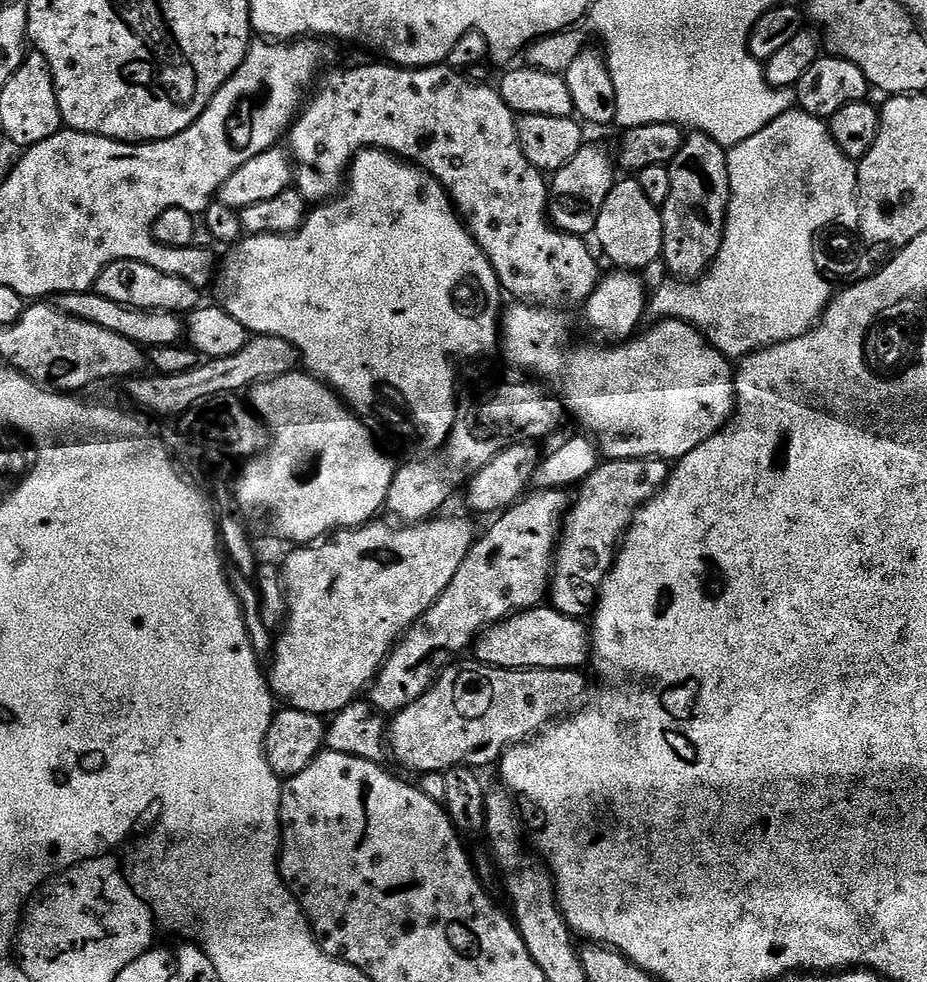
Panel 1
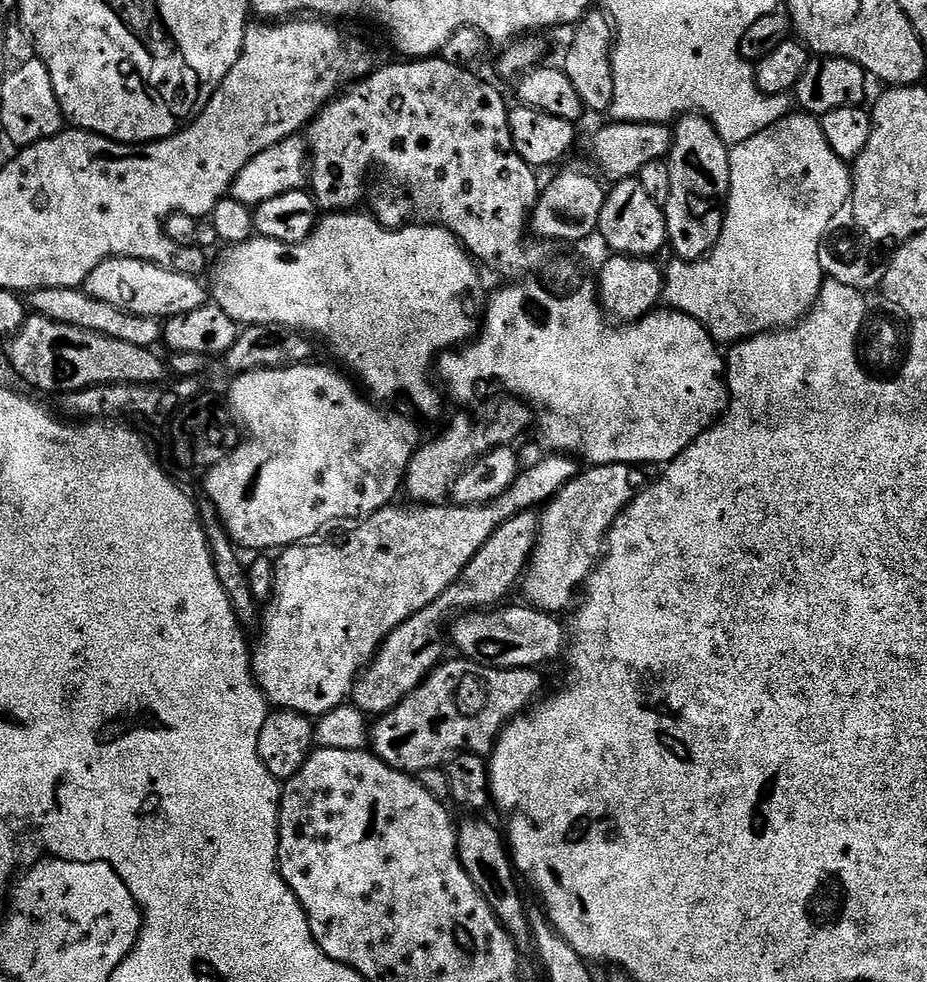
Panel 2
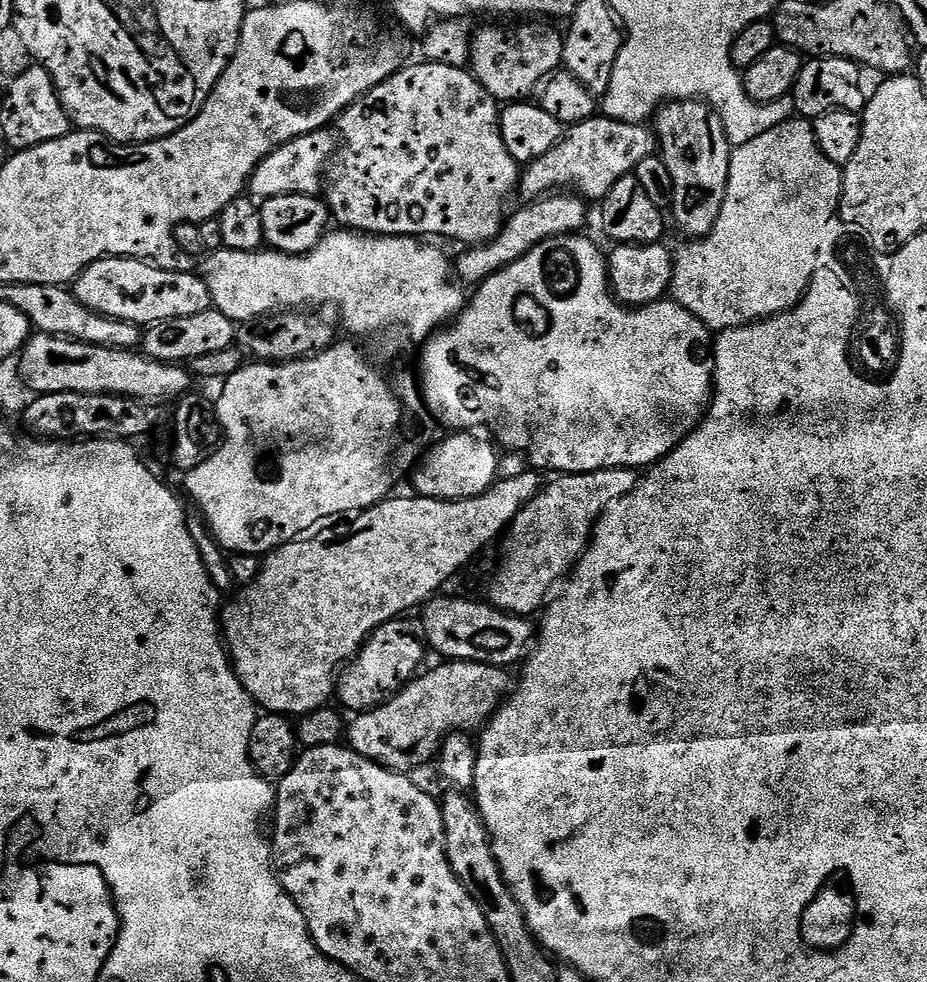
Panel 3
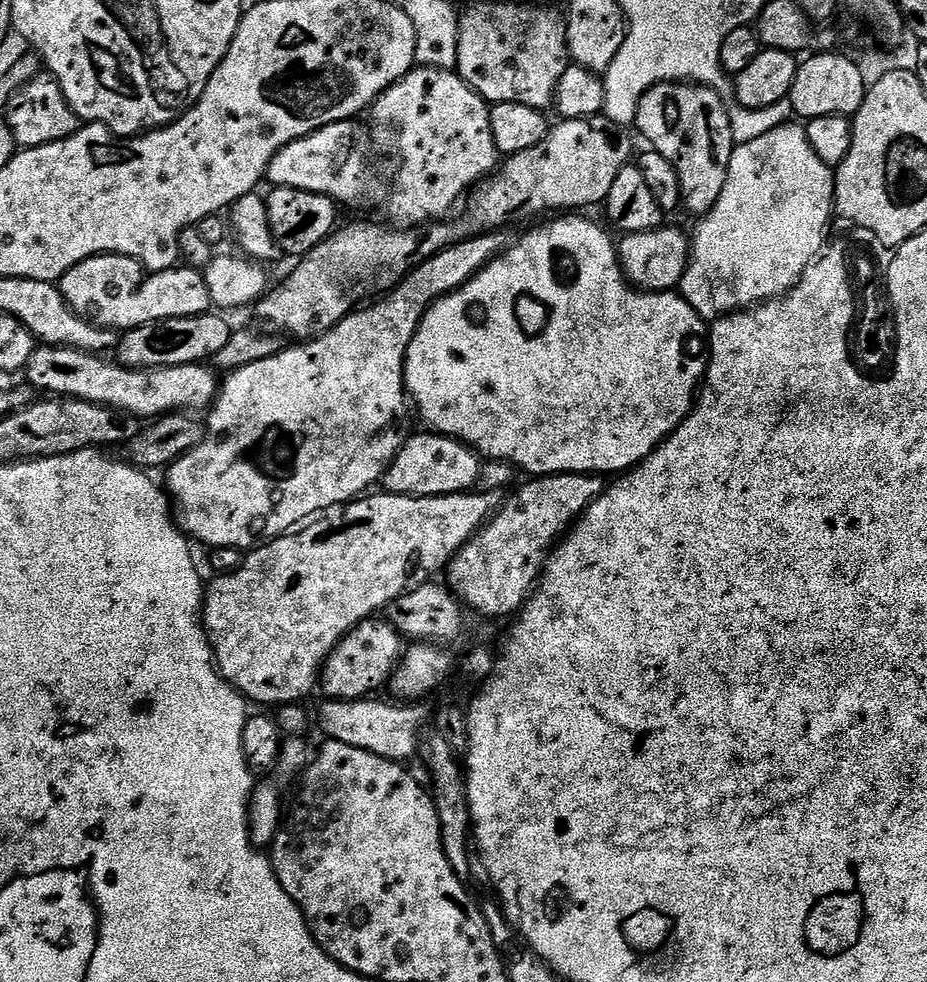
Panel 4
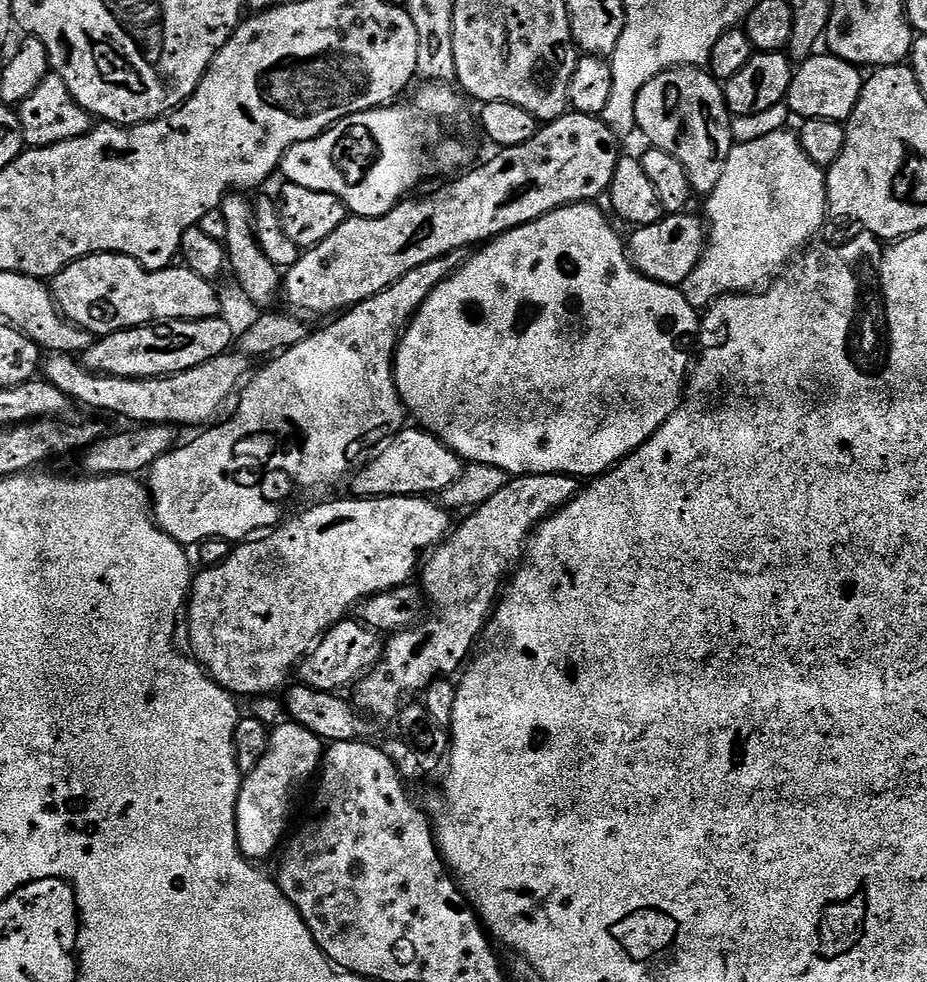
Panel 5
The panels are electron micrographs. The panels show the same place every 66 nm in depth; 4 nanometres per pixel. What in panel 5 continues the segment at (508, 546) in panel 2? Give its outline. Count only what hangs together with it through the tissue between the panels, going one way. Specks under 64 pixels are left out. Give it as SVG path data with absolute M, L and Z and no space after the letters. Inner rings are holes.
M345 618L333 624L320 637L315 648L300 661L298 665L299 683L314 690L339 693L340 688L347 689L355 685L360 677L365 676L371 668L376 667L382 659L382 636L368 625L356 618Z

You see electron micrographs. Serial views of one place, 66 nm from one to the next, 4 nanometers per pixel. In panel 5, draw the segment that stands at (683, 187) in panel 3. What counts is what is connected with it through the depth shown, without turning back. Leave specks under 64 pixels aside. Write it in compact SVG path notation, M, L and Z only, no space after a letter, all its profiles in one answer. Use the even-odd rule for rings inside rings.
M700 66L671 68L646 82L636 99L636 128L648 139L647 143L658 150L666 150L666 154L674 154L678 162L682 162L682 170L686 170L686 178L690 180L693 193L707 194L718 186L718 178L722 178L722 170L726 170L726 158L734 147L732 139L732 121L734 117L726 106L724 89L721 81L711 71Z

